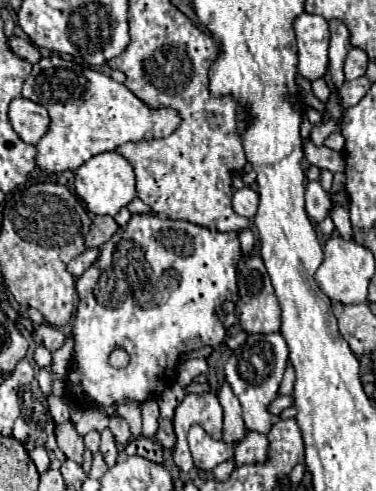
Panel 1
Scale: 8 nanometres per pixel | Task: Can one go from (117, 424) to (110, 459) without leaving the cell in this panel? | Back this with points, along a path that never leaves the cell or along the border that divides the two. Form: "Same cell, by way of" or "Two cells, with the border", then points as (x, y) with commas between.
Two cells, with the border (108, 428), (109, 431), (112, 433), (115, 443), (118, 443), (118, 446), (120, 447)

